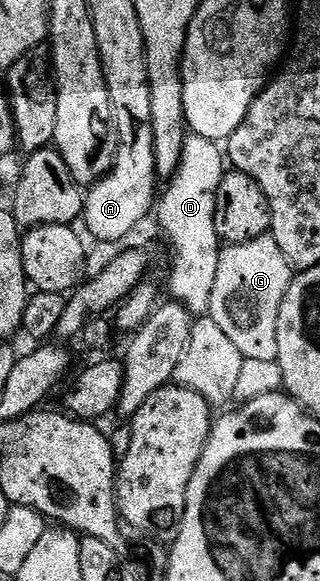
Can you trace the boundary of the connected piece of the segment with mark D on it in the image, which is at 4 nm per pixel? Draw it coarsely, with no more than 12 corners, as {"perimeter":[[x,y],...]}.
{"perimeter":[[186,136],[155,205],[175,251],[169,295],[208,312],[222,248],[218,142]]}

